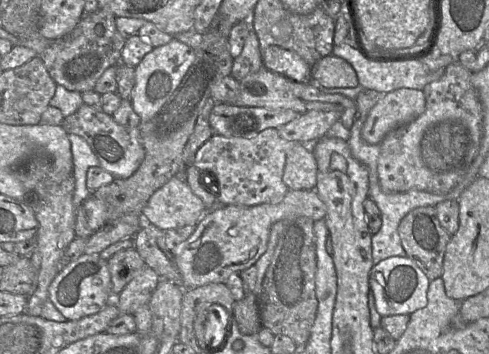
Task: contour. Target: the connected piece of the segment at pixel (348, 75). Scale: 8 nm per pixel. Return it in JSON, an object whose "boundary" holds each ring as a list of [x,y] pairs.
{"boundary":[[[332,54],[321,58],[311,67],[310,83],[320,88],[355,88],[357,74],[349,62]]]}

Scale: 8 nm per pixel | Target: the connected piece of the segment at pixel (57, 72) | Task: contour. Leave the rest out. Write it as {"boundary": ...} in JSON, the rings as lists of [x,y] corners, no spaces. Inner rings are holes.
{"boundary":[[[100,8],[95,12],[85,13],[70,34],[52,40],[53,43],[38,55],[56,84],[80,93],[94,90],[104,71],[121,62],[127,36],[117,29],[115,18],[113,13]]]}

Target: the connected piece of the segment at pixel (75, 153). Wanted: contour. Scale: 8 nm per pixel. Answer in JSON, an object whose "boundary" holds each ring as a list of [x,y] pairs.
{"boundary":[[[68,134],[68,139],[71,144],[73,176],[75,179],[73,203],[78,206],[92,194],[86,186],[87,170],[91,167],[99,167],[100,163],[82,137],[76,134]]]}

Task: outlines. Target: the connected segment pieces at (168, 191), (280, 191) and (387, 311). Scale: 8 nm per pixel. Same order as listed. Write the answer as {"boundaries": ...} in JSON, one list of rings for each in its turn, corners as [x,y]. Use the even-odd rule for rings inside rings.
{"boundaries":[[[[174,176],[154,192],[143,208],[142,216],[146,224],[169,230],[195,225],[208,213],[185,179]]],[[[266,129],[259,134],[257,134],[254,137],[247,137],[247,138],[240,138],[240,137],[224,137],[221,135],[213,135],[209,140],[207,140],[203,146],[199,149],[197,154],[197,159],[194,163],[194,166],[198,168],[199,170],[203,170],[211,176],[213,181],[215,181],[216,185],[214,184],[211,189],[211,191],[216,191],[216,197],[217,197],[217,203],[220,203],[221,205],[241,205],[241,206],[255,206],[259,204],[278,204],[280,203],[287,192],[290,190],[286,184],[283,182],[283,174],[284,174],[284,168],[286,164],[286,158],[288,151],[294,146],[295,143],[300,142],[292,142],[283,139],[278,132],[278,129]]],[[[392,256],[374,265],[370,271],[369,285],[378,313],[383,316],[408,315],[427,304],[427,291],[431,280],[407,256]]]]}

